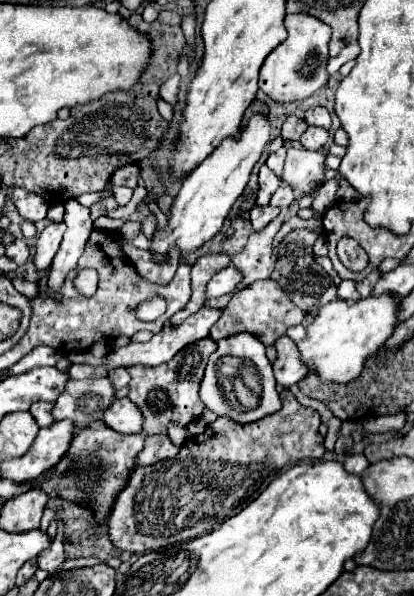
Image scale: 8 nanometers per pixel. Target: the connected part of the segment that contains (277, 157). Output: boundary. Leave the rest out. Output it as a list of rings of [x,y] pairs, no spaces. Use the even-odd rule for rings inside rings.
[[[278,149],[278,151],[270,153],[268,159],[266,159],[266,165],[268,165],[278,177],[280,177],[280,173],[282,173],[282,169],[284,169],[284,157],[286,157],[286,149]]]

